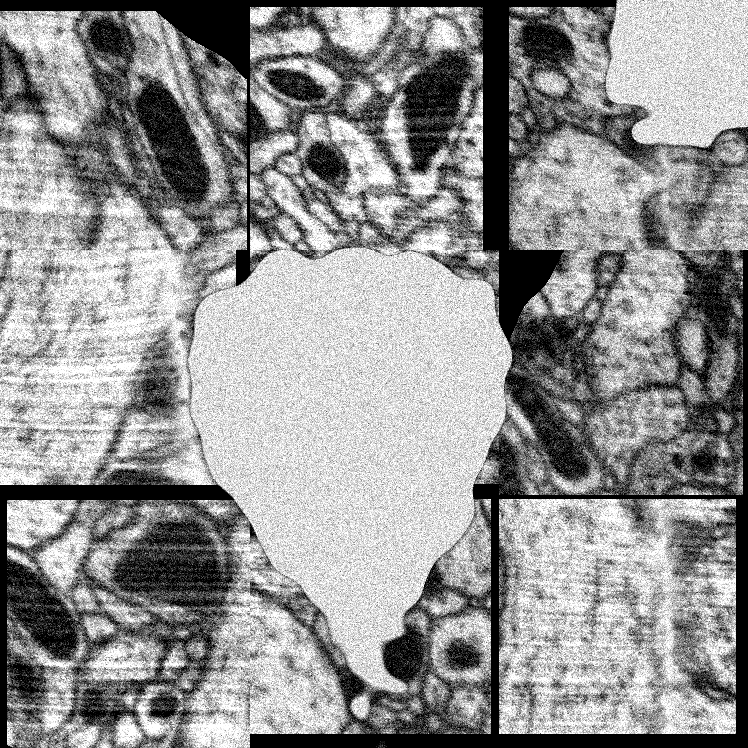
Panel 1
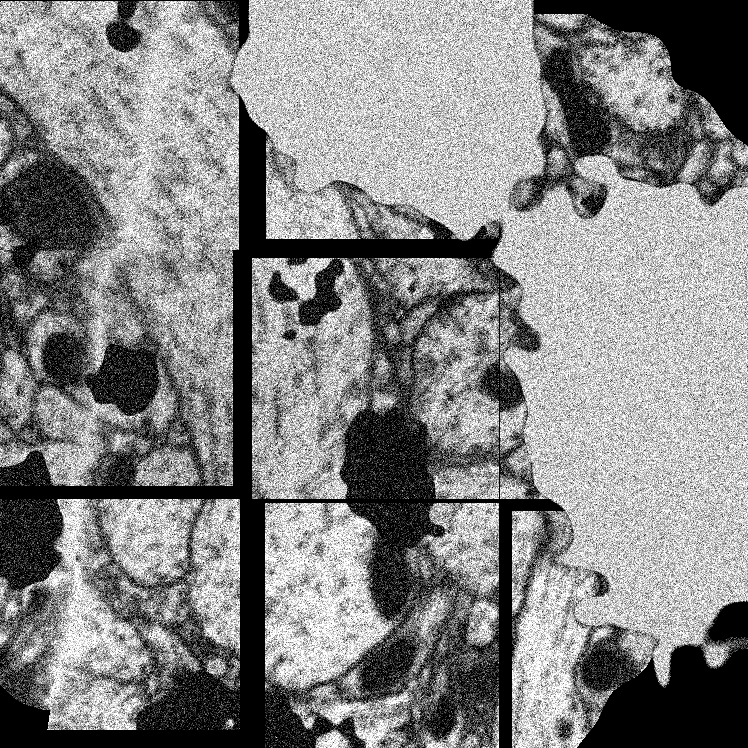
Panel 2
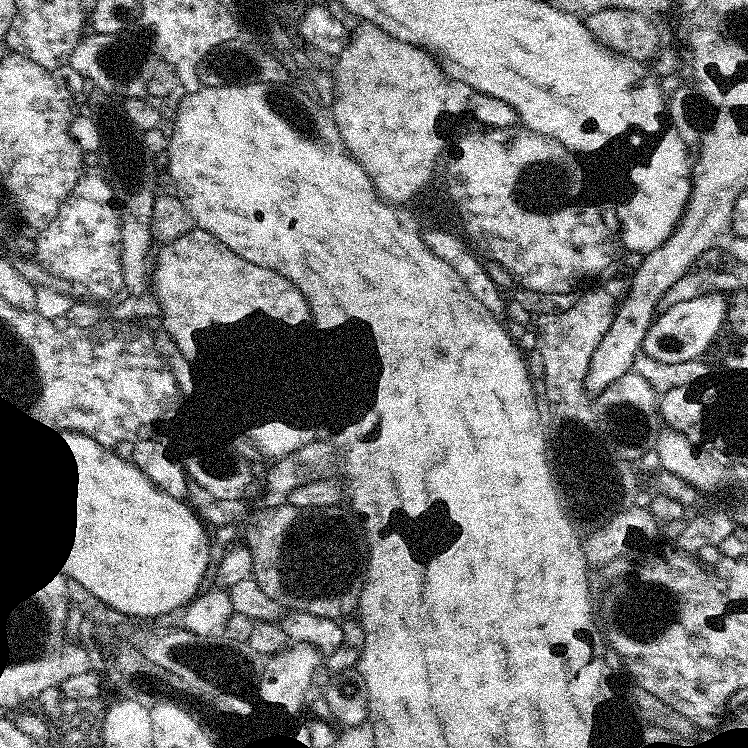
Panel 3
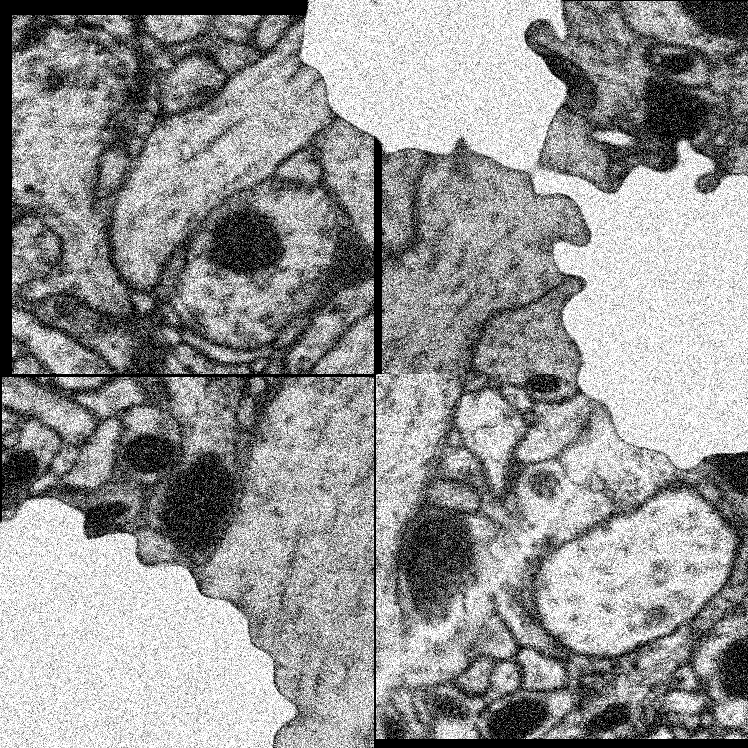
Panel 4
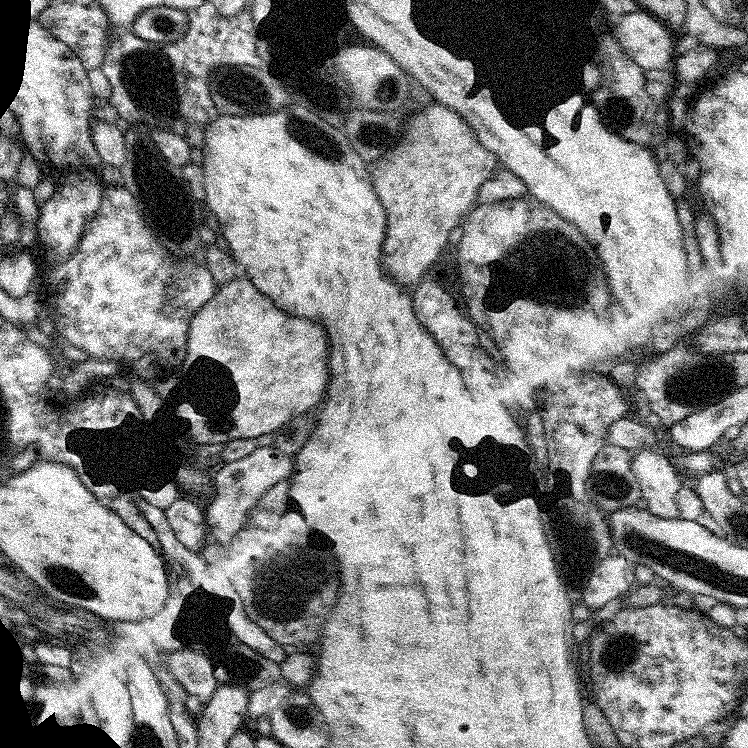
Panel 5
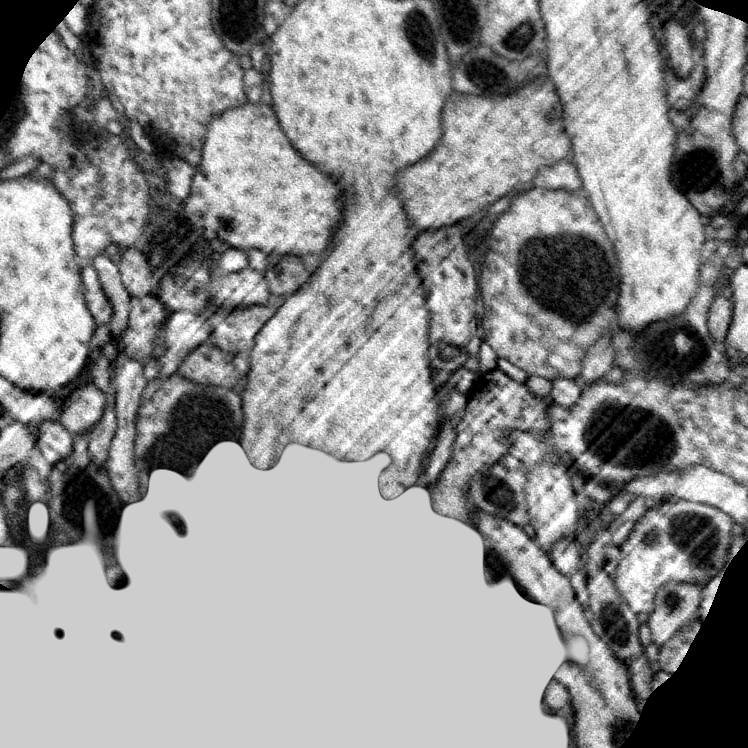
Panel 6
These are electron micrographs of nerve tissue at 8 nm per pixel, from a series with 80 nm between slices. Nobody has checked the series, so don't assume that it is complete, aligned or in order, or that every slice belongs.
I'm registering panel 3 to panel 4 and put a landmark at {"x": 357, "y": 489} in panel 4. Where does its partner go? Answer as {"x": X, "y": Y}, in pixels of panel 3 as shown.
{"x": 435, "y": 460}

